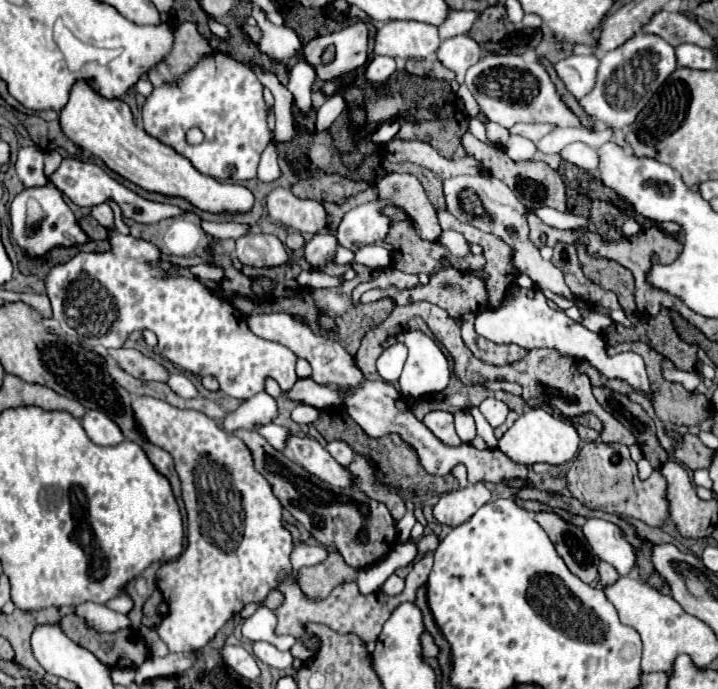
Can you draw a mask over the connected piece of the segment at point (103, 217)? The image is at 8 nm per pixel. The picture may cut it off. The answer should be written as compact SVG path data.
M102 204L102 206L94 206L92 208L92 216L106 228L110 228L114 222L112 222L112 208L108 204Z

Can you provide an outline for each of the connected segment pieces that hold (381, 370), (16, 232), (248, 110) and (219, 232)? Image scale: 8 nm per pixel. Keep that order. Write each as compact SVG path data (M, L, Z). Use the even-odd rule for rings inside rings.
M396 342L388 348L384 348L384 352L378 358L378 374L386 382L396 382L400 378L406 356L408 356L408 348L404 348L402 342Z
M46 152L46 156L44 156L46 184L24 188L10 204L10 224L12 224L10 236L30 258L40 258L54 248L70 248L76 244L92 242L92 238L80 228L76 216L68 208L68 204L64 202L62 192L50 180L52 172L56 172L56 170L52 170L52 154L54 152Z
M214 52L188 70L182 82L154 88L142 106L144 130L186 156L202 174L224 182L250 180L256 176L260 154L272 138L262 90L264 86L248 66ZM192 126L198 126L206 136L200 146L190 146L184 138Z
M202 222L202 230L206 234L210 234L212 238L218 238L218 240L226 240L226 238L234 238L236 240L242 234L246 234L250 228L242 226L242 224L236 224L236 222L222 222L222 224Z

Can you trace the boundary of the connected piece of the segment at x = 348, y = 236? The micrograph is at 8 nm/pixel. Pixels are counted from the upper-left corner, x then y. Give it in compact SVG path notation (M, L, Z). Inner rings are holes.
M378 198L374 202L356 206L354 210L346 212L336 230L338 244L344 248L352 248L354 244L382 242L390 226L390 218L380 212L380 208L386 204L392 204L392 202Z

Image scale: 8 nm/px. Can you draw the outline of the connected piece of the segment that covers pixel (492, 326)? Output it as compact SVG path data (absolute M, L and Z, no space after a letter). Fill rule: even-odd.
M538 286L532 288L520 288L520 294L514 300L502 302L494 310L480 312L474 320L474 328L480 336L496 342L496 344L518 344L526 350L534 348L556 348L560 356L572 356L572 360L580 362L590 362L592 368L596 368L602 376L610 380L624 380L628 382L638 394L650 396L652 394L652 382L646 374L644 360L638 354L618 354L618 356L608 356L606 346L600 334L586 330L572 318L568 318L562 312L556 312L548 306L544 294L538 290Z

